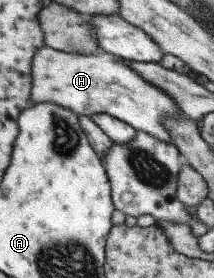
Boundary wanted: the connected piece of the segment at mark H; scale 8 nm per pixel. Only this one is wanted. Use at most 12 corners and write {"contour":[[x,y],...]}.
{"contour":[[47,45],[32,99],[170,143],[173,98],[112,53]]}

